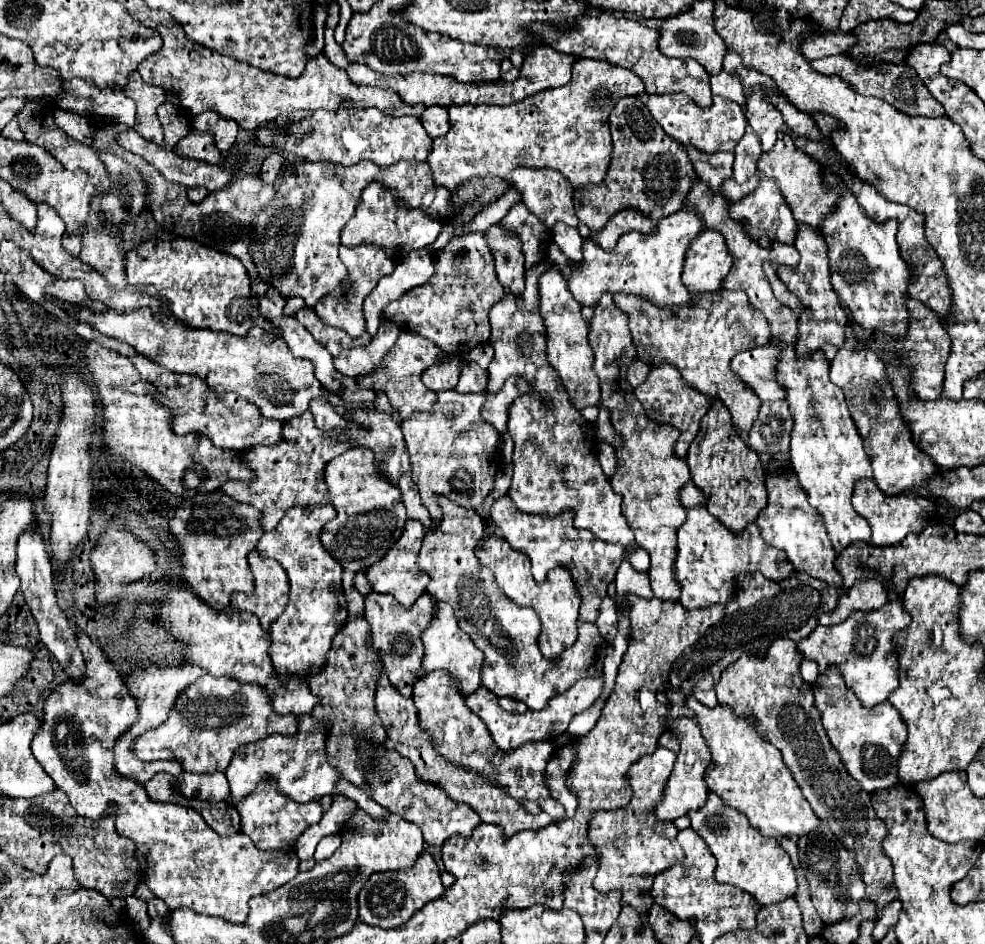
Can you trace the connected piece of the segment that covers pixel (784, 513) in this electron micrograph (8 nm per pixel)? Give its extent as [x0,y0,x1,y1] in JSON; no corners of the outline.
[757,471,843,587]

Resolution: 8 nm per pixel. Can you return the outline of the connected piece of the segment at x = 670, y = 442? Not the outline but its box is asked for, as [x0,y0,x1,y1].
[589,293,691,601]

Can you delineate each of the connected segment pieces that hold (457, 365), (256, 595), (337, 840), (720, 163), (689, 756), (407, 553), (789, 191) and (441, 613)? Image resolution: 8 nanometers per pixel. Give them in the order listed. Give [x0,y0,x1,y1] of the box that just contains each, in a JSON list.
[[423,357,463,391],[231,551,289,631],[315,833,341,861],[685,147,733,193],[655,717,709,821],[367,521,429,607],[757,133,841,229],[421,603,485,695]]

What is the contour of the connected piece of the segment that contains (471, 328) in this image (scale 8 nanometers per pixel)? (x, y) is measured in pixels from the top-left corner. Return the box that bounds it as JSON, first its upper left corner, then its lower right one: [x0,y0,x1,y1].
[383,233,505,355]

